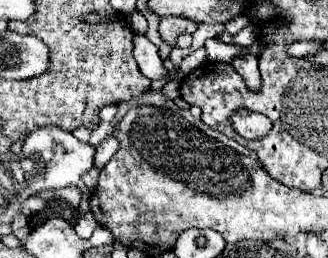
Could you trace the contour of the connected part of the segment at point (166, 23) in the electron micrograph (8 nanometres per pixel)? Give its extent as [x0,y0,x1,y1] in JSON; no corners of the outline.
[160,16,198,44]

